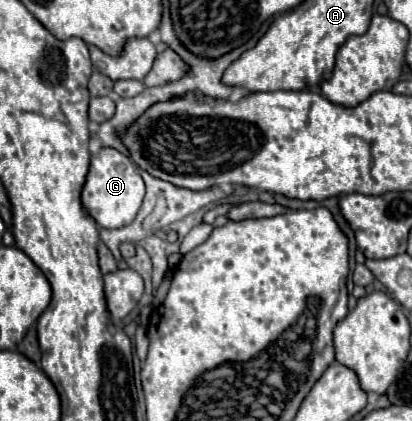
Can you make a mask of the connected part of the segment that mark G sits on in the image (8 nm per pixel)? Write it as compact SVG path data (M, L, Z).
M102 147L96 157L90 161L90 171L82 189L82 203L88 215L100 225L108 229L118 229L120 225L128 225L134 221L142 199L144 199L144 179L140 177L136 165L128 155L120 153L112 147Z

